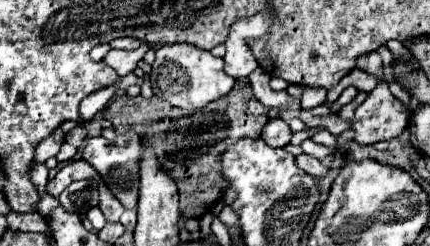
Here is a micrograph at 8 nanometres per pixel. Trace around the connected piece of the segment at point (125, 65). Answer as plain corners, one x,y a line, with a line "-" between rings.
143,43
139,49
133,51
111,49
103,57
103,63
107,63
109,67
113,67
119,73
119,77
123,77
123,75
131,73
137,67
137,61
141,61
145,53
147,53
147,43

